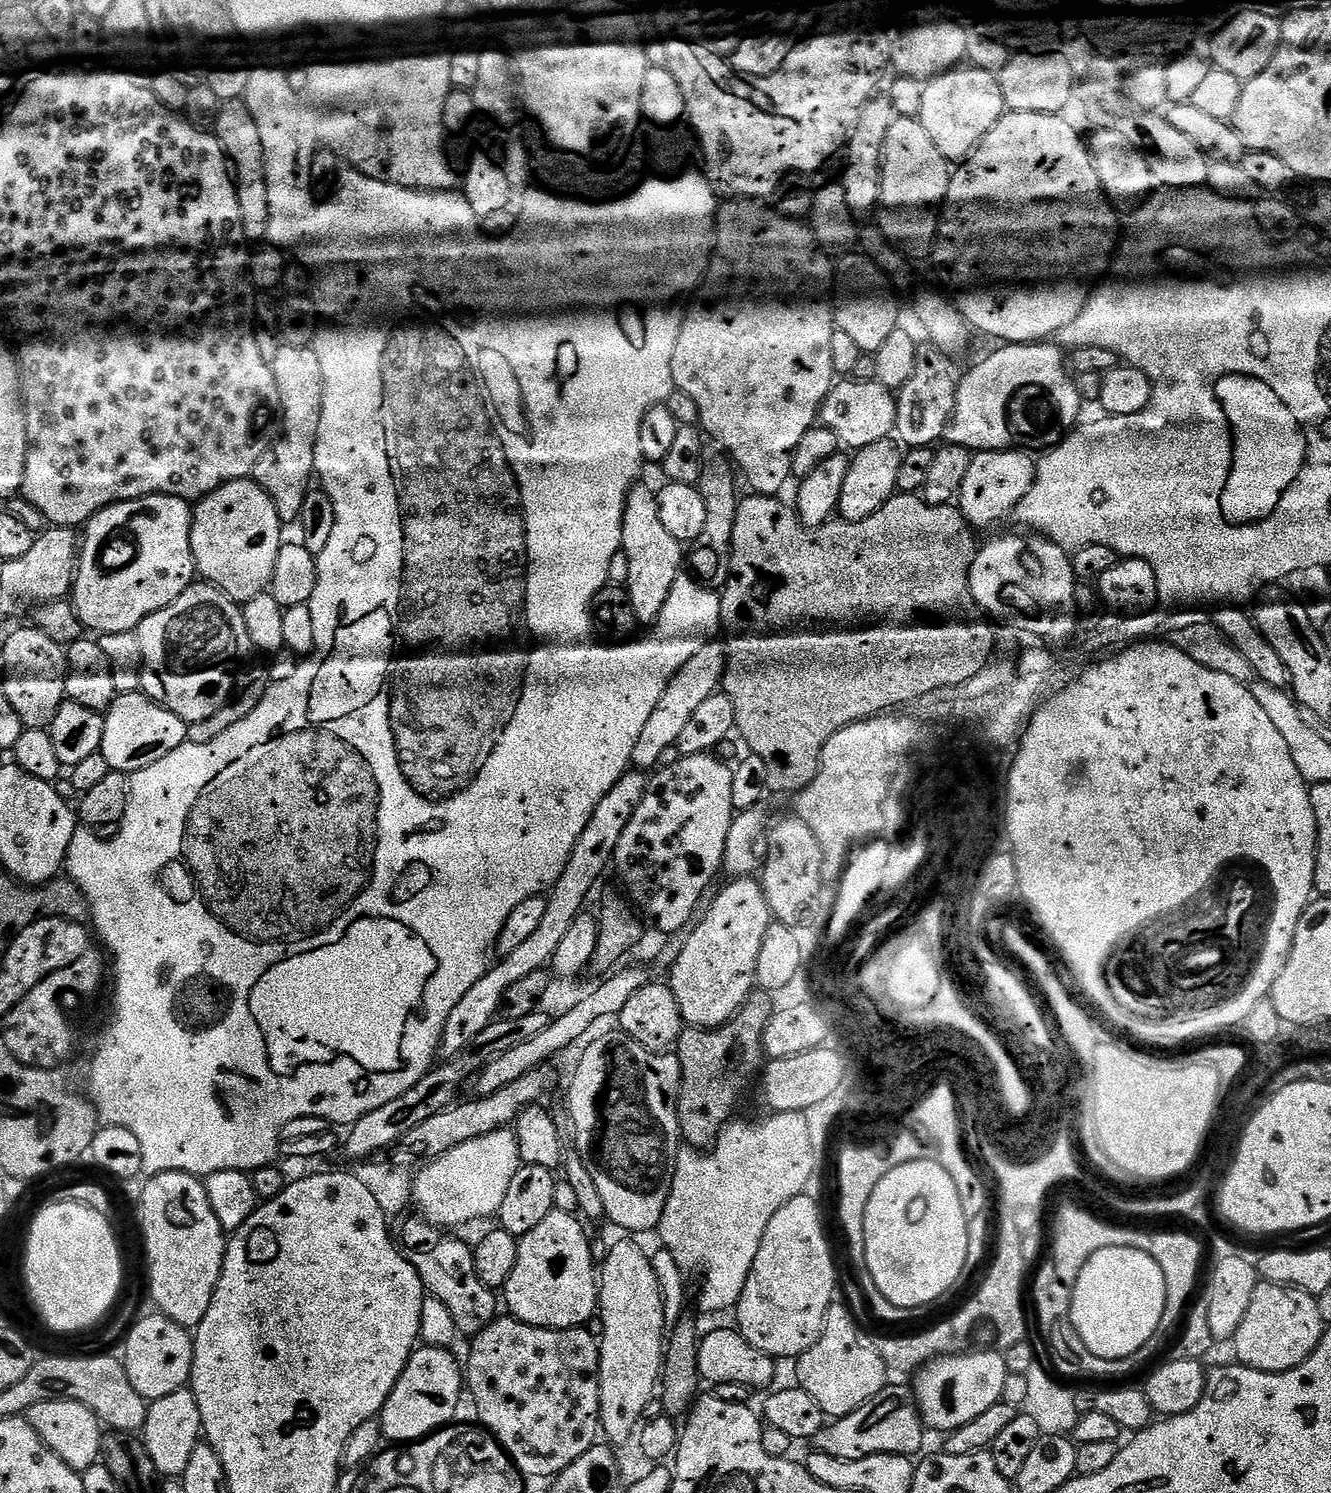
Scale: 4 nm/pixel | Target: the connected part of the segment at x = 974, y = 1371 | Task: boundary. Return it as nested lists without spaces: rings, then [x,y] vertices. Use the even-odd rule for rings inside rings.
[[[960,1351],[951,1355],[939,1355],[929,1360],[915,1373],[916,1405],[920,1407],[920,1419],[929,1429],[941,1434],[961,1428],[978,1414],[990,1410],[990,1406],[1004,1400],[1004,1387],[1010,1365],[996,1352]]]

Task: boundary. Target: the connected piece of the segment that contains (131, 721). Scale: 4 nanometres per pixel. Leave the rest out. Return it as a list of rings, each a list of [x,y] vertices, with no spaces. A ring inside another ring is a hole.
[[[143,694],[120,696],[112,701],[112,707],[104,716],[99,755],[106,758],[113,773],[144,772],[182,747],[188,740],[189,729],[189,725],[178,719],[174,713],[167,712],[162,705],[154,703]]]

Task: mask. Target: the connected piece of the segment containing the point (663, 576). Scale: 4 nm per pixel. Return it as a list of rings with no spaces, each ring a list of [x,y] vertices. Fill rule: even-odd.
[[[638,486],[628,496],[624,507],[622,524],[622,554],[628,563],[628,582],[626,585],[627,603],[632,605],[637,621],[641,625],[652,626],[657,623],[662,608],[670,595],[675,580],[682,575],[680,563],[685,563],[686,552],[680,543],[662,526],[662,518],[658,518],[660,505],[657,493],[648,488]]]

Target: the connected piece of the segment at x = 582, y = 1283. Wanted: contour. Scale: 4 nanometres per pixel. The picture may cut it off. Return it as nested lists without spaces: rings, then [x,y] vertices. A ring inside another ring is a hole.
[[[553,1210],[534,1230],[519,1237],[518,1262],[503,1286],[502,1300],[508,1303],[507,1311],[523,1324],[579,1328],[597,1315],[598,1268],[592,1265],[592,1248],[583,1226],[573,1213]]]

